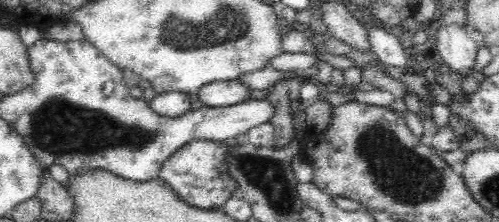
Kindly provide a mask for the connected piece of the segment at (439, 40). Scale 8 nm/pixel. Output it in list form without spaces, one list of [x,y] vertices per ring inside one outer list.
[[[457,23],[440,24],[435,38],[436,52],[434,56],[438,60],[442,60],[450,71],[458,74],[458,77],[468,77],[475,66],[476,52],[478,52],[479,46],[468,35],[466,26],[458,25]]]

